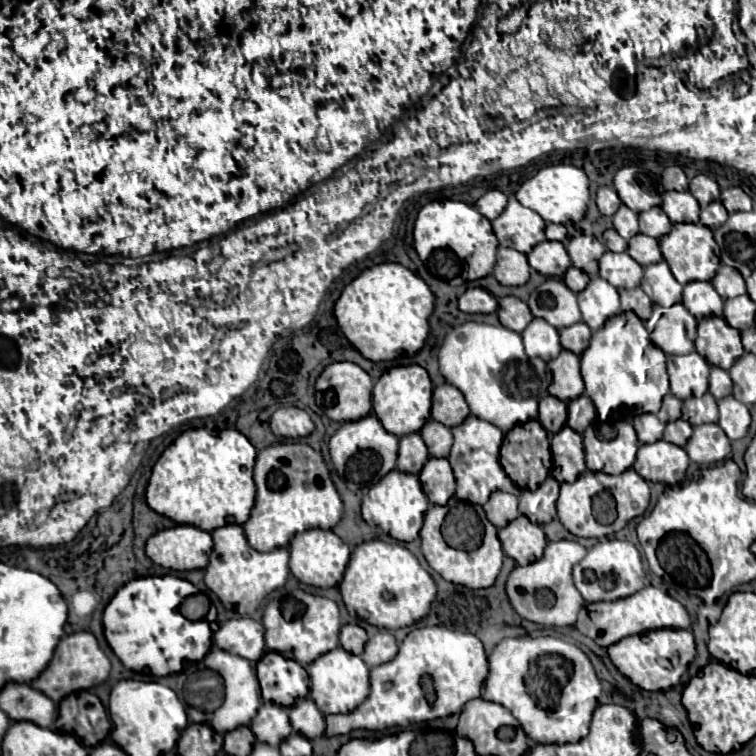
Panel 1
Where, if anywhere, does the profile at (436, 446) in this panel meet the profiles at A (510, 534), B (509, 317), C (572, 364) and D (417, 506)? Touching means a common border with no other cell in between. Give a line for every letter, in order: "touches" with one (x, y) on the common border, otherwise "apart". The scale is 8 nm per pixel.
A: apart
B: apart
C: apart
D: apart

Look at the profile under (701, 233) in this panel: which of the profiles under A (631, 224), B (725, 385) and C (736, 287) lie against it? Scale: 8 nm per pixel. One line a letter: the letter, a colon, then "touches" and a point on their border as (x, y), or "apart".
A: apart
B: apart
C: touches (715, 273)

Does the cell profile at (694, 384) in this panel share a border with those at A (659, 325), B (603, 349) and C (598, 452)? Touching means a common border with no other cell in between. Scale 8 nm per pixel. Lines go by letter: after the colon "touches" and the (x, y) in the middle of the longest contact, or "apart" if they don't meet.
A: touches (681, 354)
B: touches (668, 384)
C: apart

